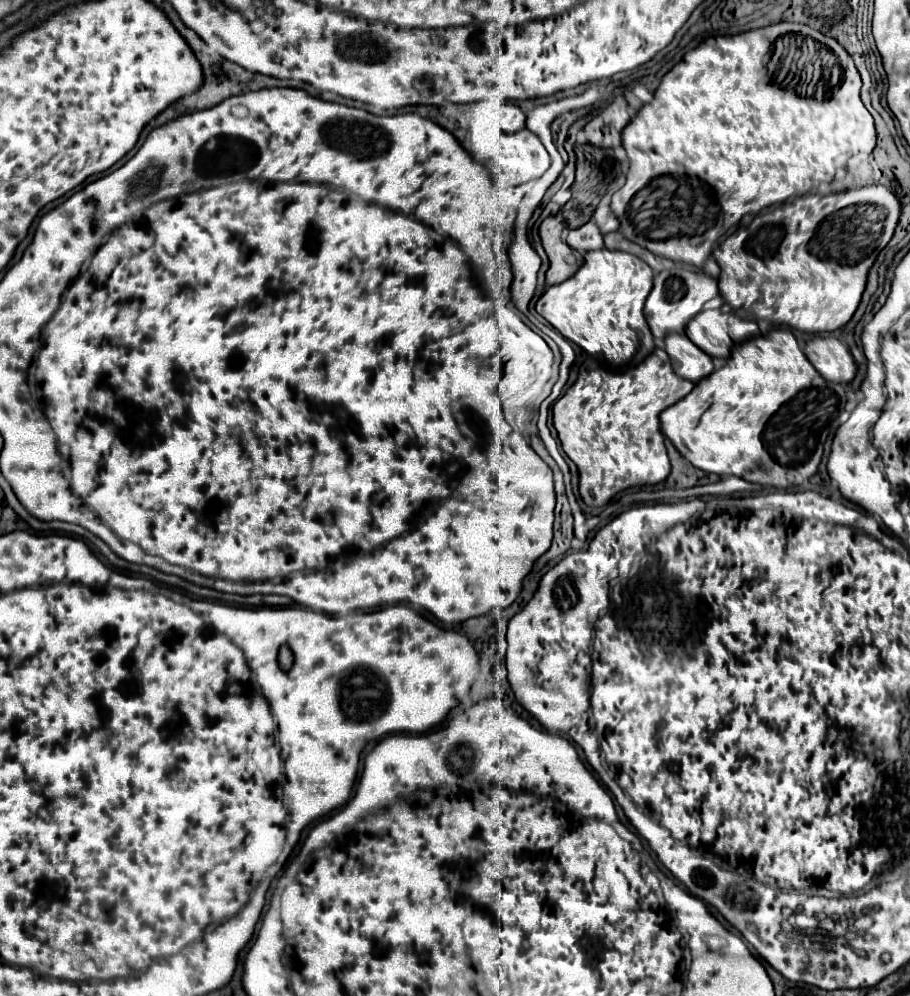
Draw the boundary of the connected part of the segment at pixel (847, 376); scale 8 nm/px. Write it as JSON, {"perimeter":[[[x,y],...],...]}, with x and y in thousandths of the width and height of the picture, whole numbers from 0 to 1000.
{"perimeter":[[[893,339],[885,347],[885,357],[911,384],[931,386],[940,380],[937,357],[920,339]]]}

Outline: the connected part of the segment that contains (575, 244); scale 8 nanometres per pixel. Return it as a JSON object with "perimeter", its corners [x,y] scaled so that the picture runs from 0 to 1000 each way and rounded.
{"perimeter":[[[649,221],[632,231],[621,233],[621,243],[634,251],[634,253],[647,253],[647,251],[658,251],[663,249],[663,235],[656,229],[656,225]]]}

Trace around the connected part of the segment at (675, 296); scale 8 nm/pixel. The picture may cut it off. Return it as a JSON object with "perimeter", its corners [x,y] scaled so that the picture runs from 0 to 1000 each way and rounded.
{"perimeter":[[[740,269],[740,271],[729,271],[718,279],[718,291],[709,303],[709,319],[711,325],[718,333],[720,343],[726,343],[733,333],[751,333],[753,325],[770,313],[773,305],[790,295],[788,291],[788,281],[773,275],[773,273],[762,273],[762,271],[751,271],[751,269]]]}

